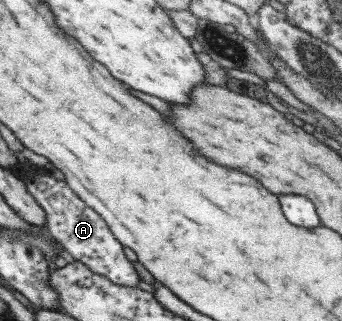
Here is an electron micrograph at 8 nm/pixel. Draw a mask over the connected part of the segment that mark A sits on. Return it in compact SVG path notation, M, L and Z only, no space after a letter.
M29 168L21 176L21 181L37 203L45 212L45 226L49 236L61 244L61 249L68 252L73 260L85 264L91 272L104 276L113 284L119 286L135 287L140 278L132 267L132 264L123 255L115 237L111 234L107 224L94 210L83 203L71 188L62 180L57 180L52 176L36 173Z

